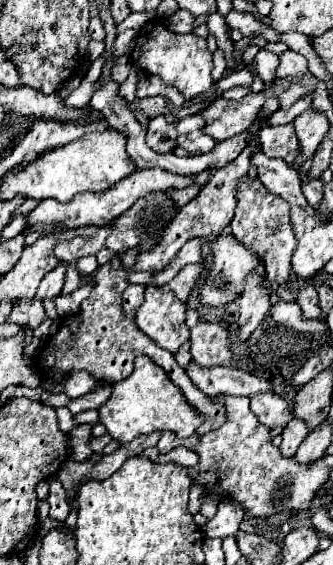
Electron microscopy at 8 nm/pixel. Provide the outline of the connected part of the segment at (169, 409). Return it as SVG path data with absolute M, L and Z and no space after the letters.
M142 354L134 360L134 372L128 378L112 384L110 398L100 406L98 414L100 424L104 424L108 434L120 444L126 444L132 438L150 434L154 430L170 430L186 438L194 434L204 422L204 416L196 414L196 410L186 404L180 388L176 388L176 384L166 376L166 372L162 372L158 364L154 364L148 356Z

